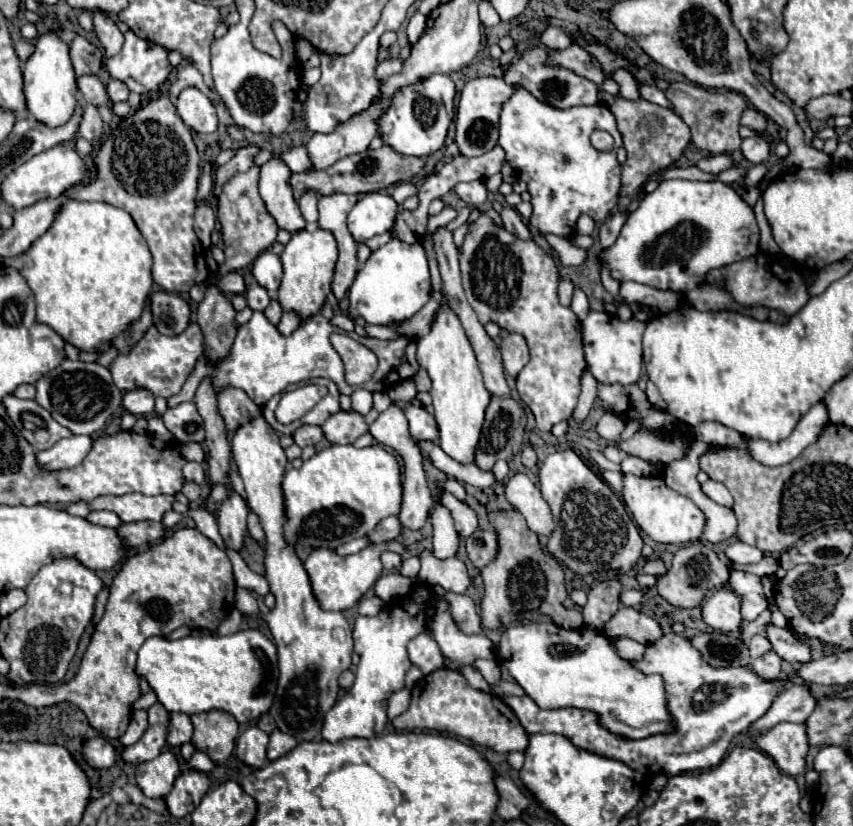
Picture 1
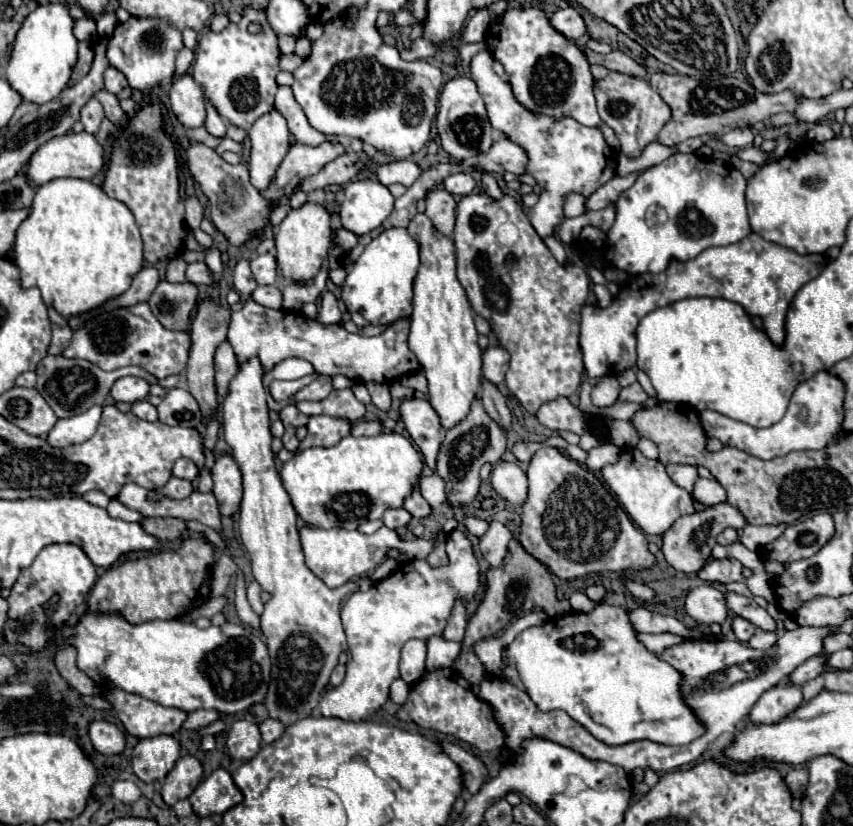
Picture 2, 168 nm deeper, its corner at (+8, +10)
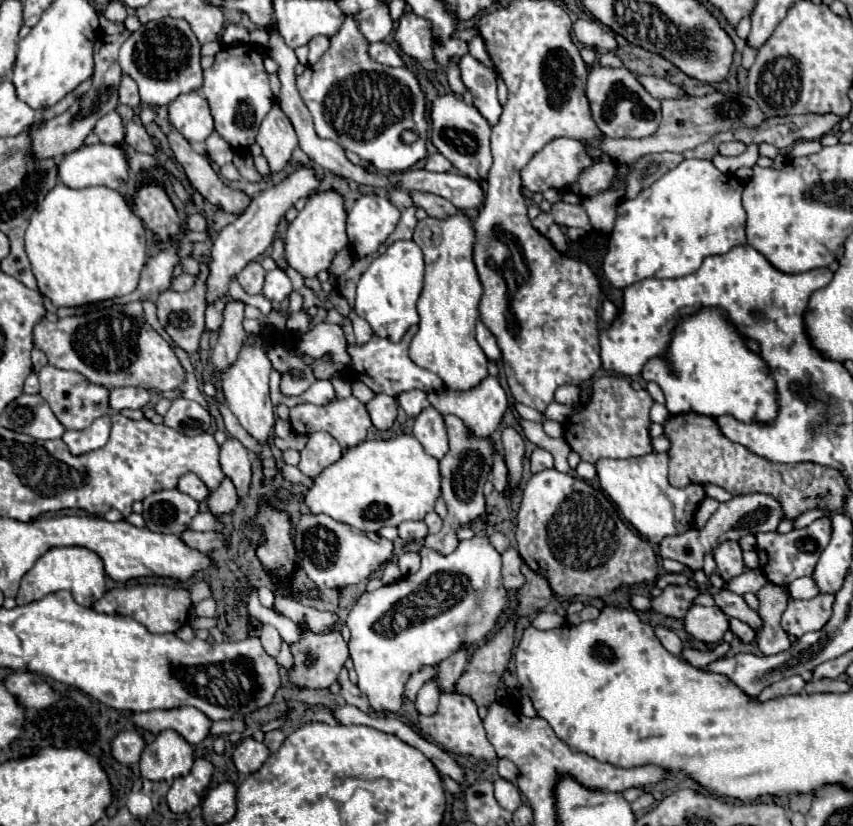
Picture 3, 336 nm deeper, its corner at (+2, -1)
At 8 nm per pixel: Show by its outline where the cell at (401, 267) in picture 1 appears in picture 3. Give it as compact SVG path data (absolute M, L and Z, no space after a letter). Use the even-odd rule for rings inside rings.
M396 240L386 248L384 254L376 256L368 270L360 276L354 312L372 326L376 336L388 338L390 342L400 342L404 332L412 324L418 324L416 300L422 292L422 276L424 258L418 244L414 240Z

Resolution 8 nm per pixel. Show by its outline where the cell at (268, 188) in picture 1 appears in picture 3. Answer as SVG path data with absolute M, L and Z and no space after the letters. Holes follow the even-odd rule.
M274 104L268 116L262 120L256 142L262 148L262 154L272 174L278 174L286 168L294 148L298 146L298 138L292 128L292 122L286 118L278 104Z

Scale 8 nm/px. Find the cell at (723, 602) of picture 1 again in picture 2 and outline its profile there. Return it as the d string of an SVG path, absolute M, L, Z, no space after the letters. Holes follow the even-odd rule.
M708 583L692 589L686 595L684 609L700 625L724 623L724 619L728 617L724 593L720 589L716 589L714 585L708 585Z

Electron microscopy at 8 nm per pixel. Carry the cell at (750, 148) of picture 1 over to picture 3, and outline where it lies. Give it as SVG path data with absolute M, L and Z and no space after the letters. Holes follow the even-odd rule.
M724 142L720 146L720 154L724 154L724 156L738 156L744 150L746 150L746 144L742 144L742 142Z

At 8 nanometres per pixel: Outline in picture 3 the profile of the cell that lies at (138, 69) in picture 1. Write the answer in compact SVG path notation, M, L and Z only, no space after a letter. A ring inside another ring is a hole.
M162 18L158 22L142 24L132 32L120 48L120 66L140 90L140 100L148 106L166 106L180 94L198 90L202 86L200 44L186 20Z

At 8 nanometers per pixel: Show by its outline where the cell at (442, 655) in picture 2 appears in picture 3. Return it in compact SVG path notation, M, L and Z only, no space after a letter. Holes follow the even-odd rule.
M434 676L432 680L428 680L418 696L416 696L416 708L420 714L434 714L436 706L438 706L438 698L440 698L440 688L438 688L438 676Z

